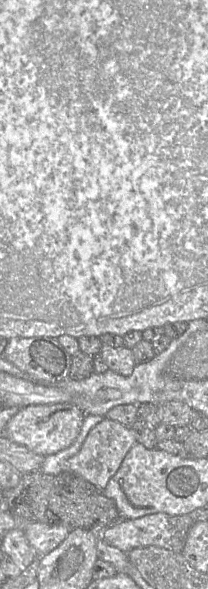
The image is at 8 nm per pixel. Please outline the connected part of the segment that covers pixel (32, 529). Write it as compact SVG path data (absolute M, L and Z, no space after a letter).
M31 523L20 527L23 528L29 545L38 557L57 548L70 533L64 526L50 526L43 523Z

